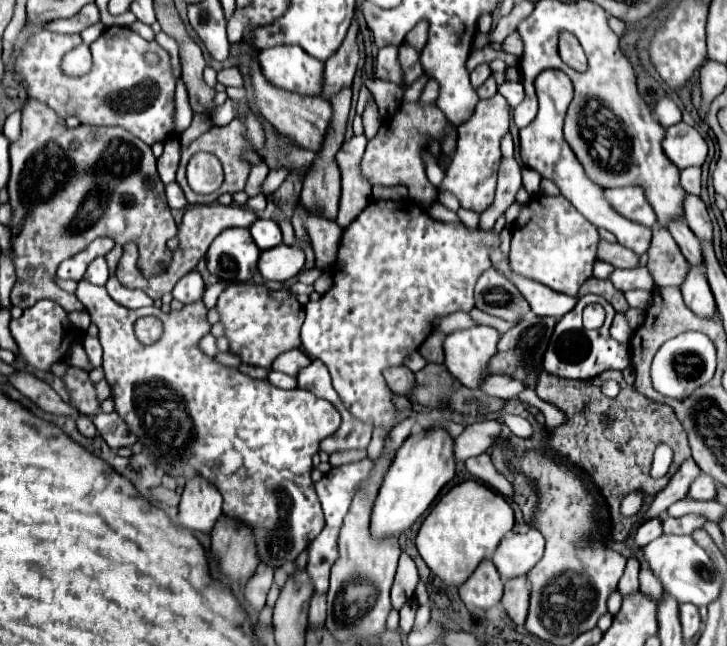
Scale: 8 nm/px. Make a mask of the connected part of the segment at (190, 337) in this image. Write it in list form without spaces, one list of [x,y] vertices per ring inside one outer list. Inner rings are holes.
[[[85,279],[77,283],[75,295],[89,311],[91,321],[99,327],[103,369],[105,379],[113,389],[115,411],[125,419],[139,441],[145,443],[145,451],[155,463],[159,463],[161,471],[169,473],[171,477],[191,479],[201,475],[211,479],[211,483],[223,495],[225,515],[245,521],[255,531],[261,565],[279,567],[287,559],[297,559],[297,555],[311,543],[311,539],[319,535],[321,527],[325,525],[321,503],[311,481],[311,457],[319,451],[319,441],[329,437],[341,425],[337,409],[329,401],[319,399],[305,389],[279,389],[267,379],[253,379],[239,369],[225,367],[215,357],[205,355],[199,349],[199,341],[211,331],[211,325],[207,321],[207,307],[201,299],[169,313],[163,313],[157,307],[127,309],[115,303],[105,287],[93,285]],[[145,315],[159,317],[165,327],[163,337],[153,345],[141,345],[133,331],[135,321]],[[229,447],[243,455],[243,465],[231,477],[225,477],[217,467],[219,455]]]

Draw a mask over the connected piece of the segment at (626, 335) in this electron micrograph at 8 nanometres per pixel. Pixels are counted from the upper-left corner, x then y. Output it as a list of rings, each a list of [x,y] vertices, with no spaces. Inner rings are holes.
[[[617,313],[615,319],[613,319],[613,325],[611,325],[611,335],[613,335],[613,339],[617,339],[619,343],[629,343],[631,333],[633,333],[633,331],[631,331],[631,327],[629,327],[629,323],[627,323],[625,313]]]

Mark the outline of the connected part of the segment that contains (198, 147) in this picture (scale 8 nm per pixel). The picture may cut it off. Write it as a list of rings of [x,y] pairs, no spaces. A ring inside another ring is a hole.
[[[243,117],[233,119],[233,121],[231,121],[229,125],[225,125],[225,127],[211,127],[207,133],[203,133],[199,139],[195,139],[187,149],[181,151],[181,163],[179,163],[179,171],[177,171],[177,183],[181,185],[181,189],[183,189],[185,197],[187,197],[187,201],[189,201],[189,203],[213,203],[213,201],[217,201],[219,195],[223,195],[223,193],[243,191],[243,189],[245,189],[245,183],[247,183],[247,177],[249,177],[249,171],[251,171],[251,163],[245,159],[245,153],[247,153],[247,151],[255,153],[253,145],[251,145],[251,143],[247,141],[247,137],[245,137],[245,119],[243,119]],[[197,151],[213,153],[213,155],[223,163],[223,171],[225,171],[225,181],[223,181],[223,185],[221,185],[215,193],[211,193],[211,195],[207,195],[207,197],[193,193],[191,187],[187,185],[187,179],[185,179],[185,167],[187,167],[189,159],[191,159],[191,155],[195,155]]]

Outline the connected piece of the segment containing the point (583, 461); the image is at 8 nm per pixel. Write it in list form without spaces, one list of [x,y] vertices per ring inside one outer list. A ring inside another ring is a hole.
[[[605,371],[593,379],[585,381],[573,381],[573,379],[557,379],[549,373],[541,373],[535,391],[543,401],[549,401],[557,405],[561,411],[567,413],[569,421],[561,427],[557,427],[551,435],[547,445],[557,451],[559,455],[565,455],[571,463],[581,465],[597,483],[601,489],[609,511],[611,511],[611,535],[613,541],[625,541],[631,533],[631,527],[637,523],[637,519],[627,519],[619,511],[621,499],[641,489],[645,493],[645,503],[649,505],[655,493],[667,487],[669,479],[677,473],[679,463],[683,463],[691,451],[687,443],[687,433],[681,429],[673,409],[669,405],[653,403],[651,399],[645,399],[641,393],[635,393],[631,385],[625,385],[621,371]],[[607,379],[615,379],[621,387],[619,395],[615,399],[609,399],[601,393],[601,383]],[[609,415],[613,425],[605,427],[601,423],[601,417]],[[659,443],[667,443],[673,447],[673,465],[661,479],[649,479],[649,469],[653,463],[653,451]]]

